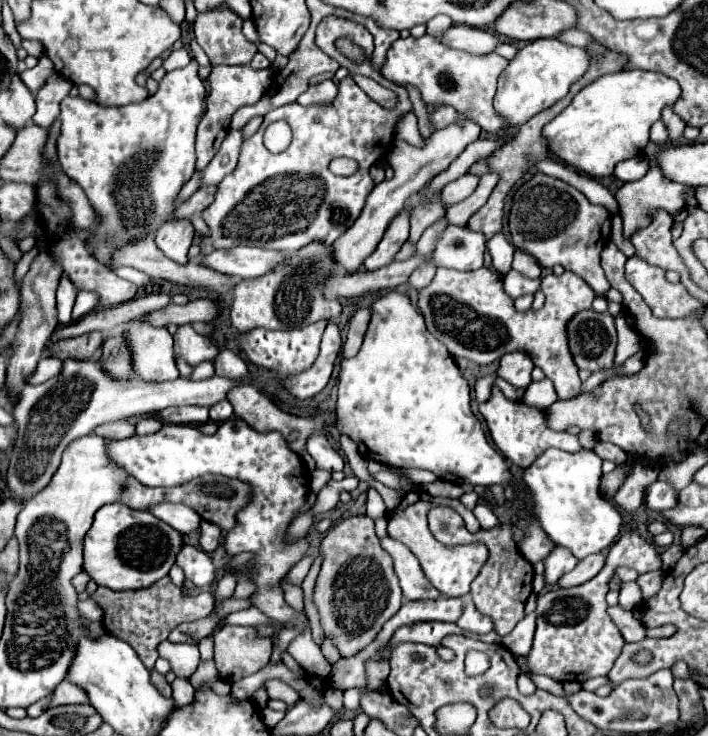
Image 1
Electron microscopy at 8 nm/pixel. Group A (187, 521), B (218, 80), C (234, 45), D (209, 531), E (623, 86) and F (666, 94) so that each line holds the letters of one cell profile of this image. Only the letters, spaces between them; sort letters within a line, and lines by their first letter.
A
B
C
D
E F

